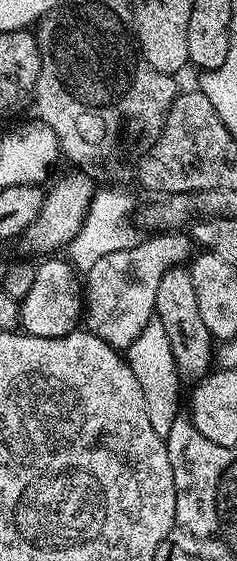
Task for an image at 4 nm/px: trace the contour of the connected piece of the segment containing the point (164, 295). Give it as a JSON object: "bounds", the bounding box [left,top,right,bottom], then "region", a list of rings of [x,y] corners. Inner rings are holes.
{"bounds":[155,267,213,382],"region":[[[173,267],[161,278],[157,285],[155,299],[155,316],[157,322],[165,330],[172,347],[176,370],[180,377],[192,376],[192,381],[198,382],[208,375],[213,360],[213,337],[209,326],[201,319],[201,309],[197,306],[197,293],[193,291],[193,278],[186,267]]]}

